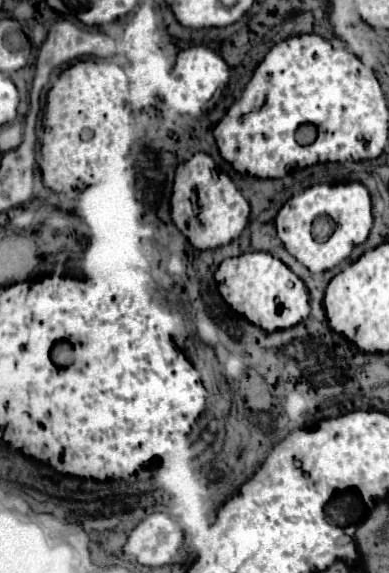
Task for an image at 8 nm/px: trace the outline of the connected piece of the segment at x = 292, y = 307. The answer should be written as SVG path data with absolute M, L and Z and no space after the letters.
M255 251L225 259L215 273L215 281L219 295L231 305L231 309L265 331L289 329L309 315L305 283L271 253Z

